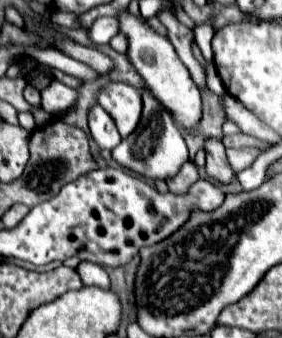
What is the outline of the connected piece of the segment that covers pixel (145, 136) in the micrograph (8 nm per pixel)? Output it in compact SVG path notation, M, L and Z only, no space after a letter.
M143 89L141 97L143 97L141 121L135 127L135 131L113 149L113 159L117 163L121 163L123 167L127 167L139 175L145 175L153 181L167 179L167 177L175 175L185 161L189 161L187 145L185 145L185 139L183 139L181 131L177 129L175 121L171 119L169 111L163 105L159 107L159 101L151 95L151 91Z

